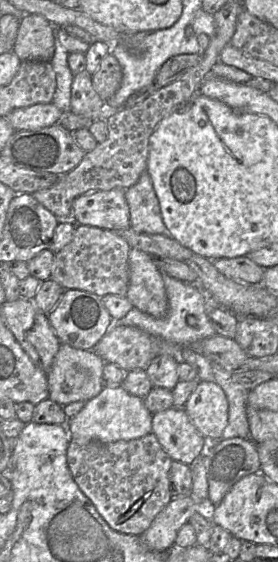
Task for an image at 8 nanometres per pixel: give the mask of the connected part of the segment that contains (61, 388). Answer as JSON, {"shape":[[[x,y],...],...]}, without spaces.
{"shape":[[[60,344],[54,357],[50,371],[46,374],[49,389],[49,399],[62,407],[76,401],[85,401],[97,396],[105,384],[103,368],[105,361],[93,350],[81,350],[67,344]]]}

